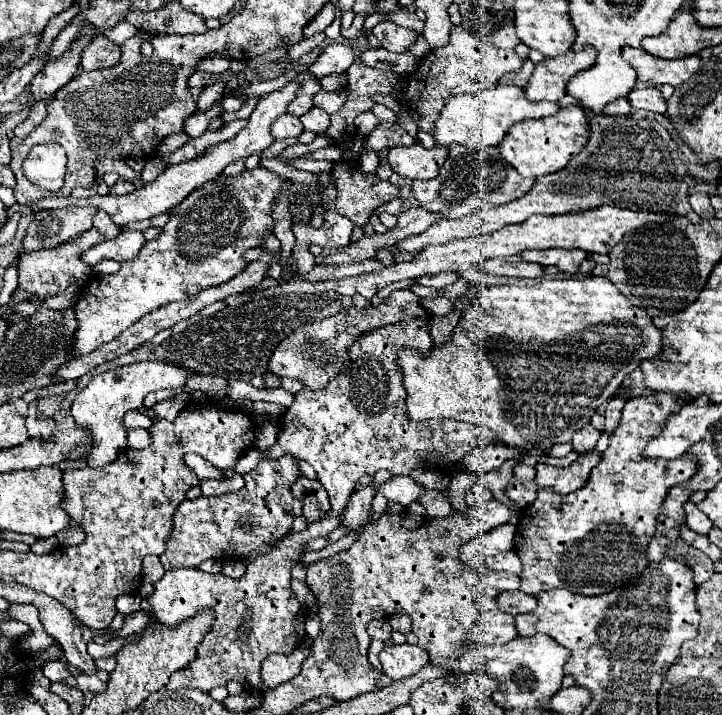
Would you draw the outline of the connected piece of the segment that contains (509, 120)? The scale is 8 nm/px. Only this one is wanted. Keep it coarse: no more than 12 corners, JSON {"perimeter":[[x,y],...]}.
{"perimeter":[[521,87],[451,97],[437,147],[495,147],[511,125],[557,113]]}

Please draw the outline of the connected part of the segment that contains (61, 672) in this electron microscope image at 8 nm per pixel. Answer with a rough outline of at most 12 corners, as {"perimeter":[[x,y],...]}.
{"perimeter":[[49,661],[41,673],[49,681],[71,677],[65,661]]}

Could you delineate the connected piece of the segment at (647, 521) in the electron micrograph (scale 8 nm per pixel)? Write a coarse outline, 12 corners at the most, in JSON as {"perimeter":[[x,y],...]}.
{"perimeter":[[631,397],[585,487],[521,511],[521,591],[603,595],[647,567],[699,463],[645,445],[693,397]]}

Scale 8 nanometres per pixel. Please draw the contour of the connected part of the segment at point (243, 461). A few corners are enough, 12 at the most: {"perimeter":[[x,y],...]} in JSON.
{"perimeter":[[249,449],[233,467],[233,471],[245,475],[259,461],[259,451]]}

